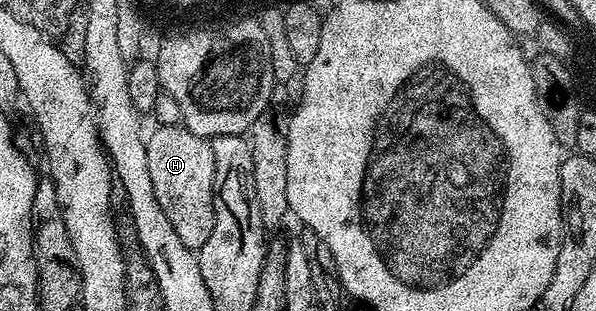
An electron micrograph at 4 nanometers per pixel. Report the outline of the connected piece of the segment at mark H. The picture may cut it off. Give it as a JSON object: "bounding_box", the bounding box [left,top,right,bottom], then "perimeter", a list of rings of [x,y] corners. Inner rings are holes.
{"bounding_box":[150,124,215,251],"perimeter":[[[180,124],[178,126],[160,126],[157,125],[155,138],[151,140],[150,159],[151,173],[153,181],[153,192],[157,196],[157,204],[161,204],[161,212],[165,212],[165,216],[169,220],[169,224],[173,224],[176,229],[177,236],[181,240],[181,244],[185,244],[185,248],[198,251],[205,244],[205,240],[209,240],[209,232],[213,232],[213,224],[215,223],[215,161],[213,160],[213,148],[210,141],[201,136],[197,136],[193,132],[189,132],[187,127]]]}

